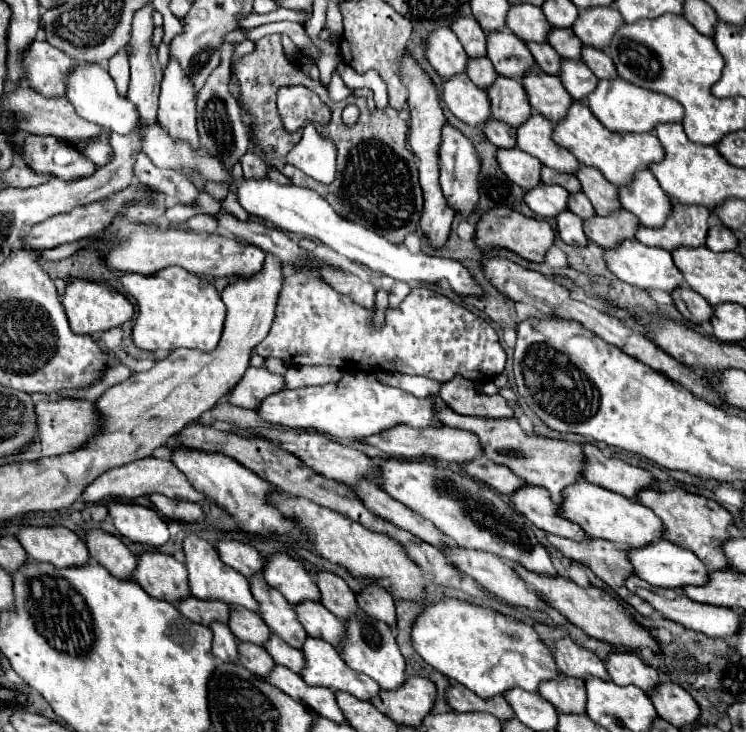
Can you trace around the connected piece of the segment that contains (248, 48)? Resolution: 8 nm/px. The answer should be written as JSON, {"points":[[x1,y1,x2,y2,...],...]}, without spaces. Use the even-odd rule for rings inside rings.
{"points":[[240,41,240,43,232,43,234,51,232,51,232,63,236,63,238,59,242,59,242,55,252,53,254,51,254,41]]}

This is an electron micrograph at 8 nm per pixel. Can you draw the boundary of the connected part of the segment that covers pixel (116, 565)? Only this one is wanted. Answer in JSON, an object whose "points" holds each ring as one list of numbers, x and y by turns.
{"points":[[92,529,86,533,86,545,90,557,102,563,102,567,106,567,112,575,118,579,134,579,136,555,132,555,118,537,100,529]]}

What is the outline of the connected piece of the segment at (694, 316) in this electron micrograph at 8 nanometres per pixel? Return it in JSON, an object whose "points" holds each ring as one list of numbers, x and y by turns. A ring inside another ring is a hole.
{"points":[[686,285,678,287,676,291,672,291,672,297,674,297,674,303,676,303,678,311,688,321,692,321,696,325,710,321,712,315,714,315,714,307,702,295,690,291,690,287,686,287]]}

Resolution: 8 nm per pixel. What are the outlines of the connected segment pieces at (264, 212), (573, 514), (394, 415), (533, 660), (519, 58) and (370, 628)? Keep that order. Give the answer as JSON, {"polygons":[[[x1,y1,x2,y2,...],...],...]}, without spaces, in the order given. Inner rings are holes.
{"polygons":[[[242,179,236,183,236,187,238,187,238,201,250,215,262,217,282,231,292,231,292,233,298,233,298,235,304,235,310,239,318,239,318,241,326,243,328,247,332,247,334,251,338,251,340,255,344,255,356,263,368,265,372,271,378,271,382,275,388,275,388,277,392,277,396,281,404,281,404,283,418,283,418,281,420,283,438,283,440,279,446,279,450,283,450,289,458,295,482,295,480,285,476,285,476,281,470,277,468,269,464,265,460,265,458,261,430,257,424,253,412,253,412,251,408,251,406,245,394,245,394,243,386,241,384,237,376,235,374,231,364,229,358,223,352,223,352,221,336,215,336,211,316,191,302,189,296,185,278,185,270,179,262,179,262,181]],[[578,479,562,491,558,513,566,515,566,519,570,519,572,523,578,523,588,537,614,541,622,547,642,547,662,537,662,521,648,507,584,479]],[[344,373,338,383,300,387,300,389,282,389,274,395,268,395,258,405,256,413,274,425,288,429,316,431,322,435,338,437,340,441,356,441,374,433,380,433,392,425,408,423,412,427,428,427,440,423,432,413,432,403,428,399,418,399,402,389,382,385,374,379,372,373]],[[458,599,428,605,414,623,412,641,414,649,426,663,462,683,482,699,504,695,514,687,536,693,542,681,558,677,554,655,532,627,492,609,476,607]],[[508,29,488,33,488,57,498,75,508,79,522,79,530,67,536,67,526,43]],[[358,611,356,617,352,617,348,623,348,637,340,649,342,659,358,673,364,673,368,677,372,677,384,691,394,691,398,687,402,687,402,683,406,683,406,661,396,645,394,633,390,631,390,627,386,627,386,623,370,619,364,611]]]}

